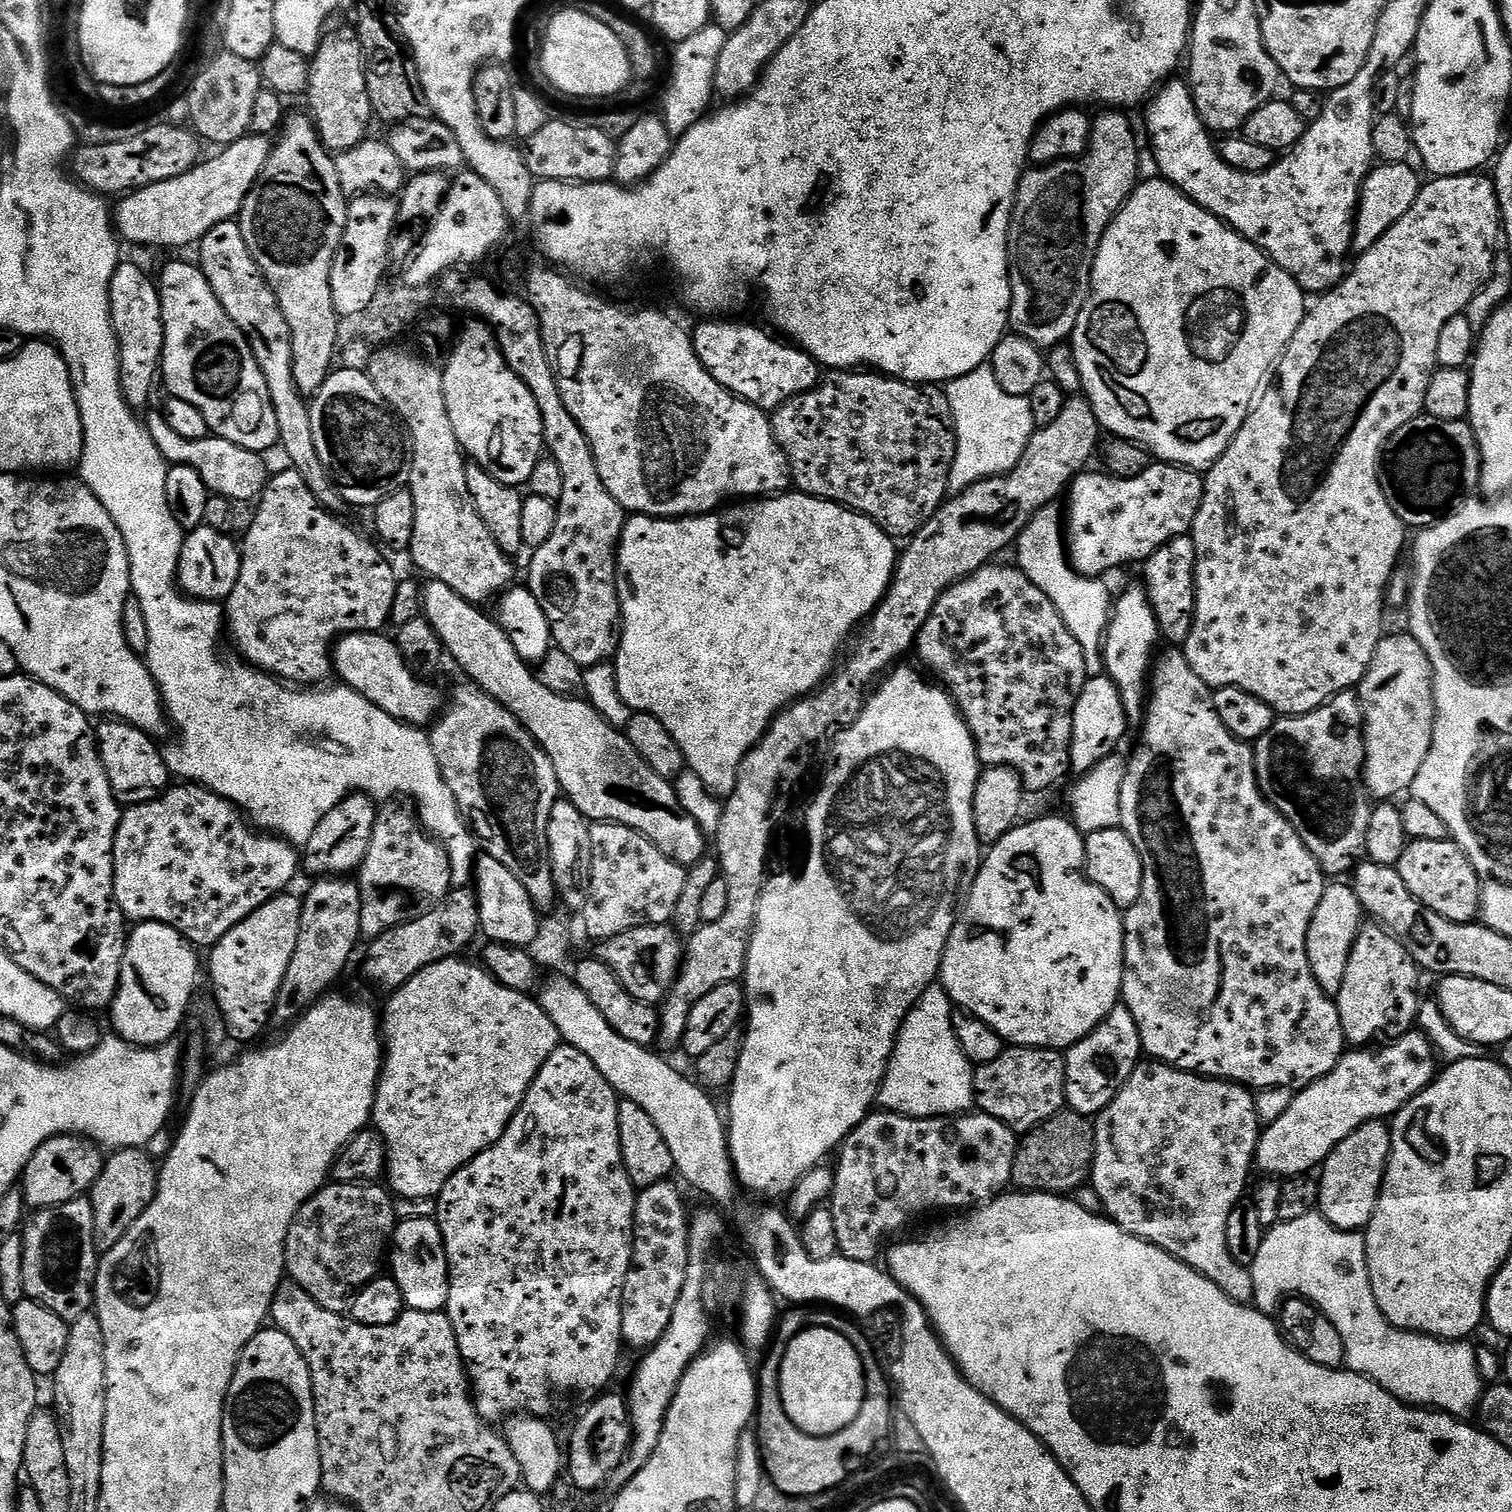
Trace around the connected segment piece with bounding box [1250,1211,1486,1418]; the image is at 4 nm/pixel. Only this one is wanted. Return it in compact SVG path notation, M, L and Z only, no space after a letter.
M1319 1211L1306 1214L1302 1218L1280 1220L1265 1231L1264 1241L1258 1249L1258 1258L1254 1258L1250 1271L1254 1278L1252 1304L1259 1312L1275 1313L1282 1303L1282 1298L1293 1296L1315 1304L1321 1314L1330 1318L1330 1322L1334 1322L1334 1330L1342 1334L1347 1371L1369 1376L1373 1382L1394 1394L1394 1398L1398 1398L1403 1404L1447 1412L1449 1416L1457 1418L1467 1417L1467 1412L1477 1411L1480 1395L1484 1393L1486 1385L1478 1374L1476 1348L1463 1340L1443 1341L1434 1336L1403 1332L1388 1323L1370 1286L1366 1246L1360 1232L1338 1230L1333 1224L1328 1224Z

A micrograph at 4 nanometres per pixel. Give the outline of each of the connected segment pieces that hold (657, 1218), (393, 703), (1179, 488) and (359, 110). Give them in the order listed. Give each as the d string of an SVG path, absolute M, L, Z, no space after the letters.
M671 1179L658 1182L654 1186L639 1189L634 1210L634 1230L632 1231L632 1265L626 1274L626 1286L622 1290L622 1341L632 1348L647 1350L666 1334L670 1318L674 1318L674 1306L682 1294L682 1286L688 1273L688 1225L690 1208L684 1205L684 1196L672 1185Z
M354 632L351 636L341 636L334 645L332 654L335 675L341 676L343 683L358 694L362 694L374 706L386 710L395 720L403 720L409 726L424 726L437 719L442 708L442 696L434 685L428 684L427 679L421 678L409 668L408 663L402 658L400 648L395 639L384 637L380 632Z
M1154 462L1134 478L1118 478L1100 470L1092 471L1081 472L1066 493L1066 551L1072 567L1081 576L1104 578L1107 572L1123 564L1139 565L1166 542L1191 533L1198 506L1204 497L1204 476L1199 471L1163 462Z
M355 27L329 31L318 50L310 57L306 100L312 109L310 115L316 125L316 135L333 154L349 152L363 140L369 139L368 127L374 121L370 94L366 90L364 51L359 31Z

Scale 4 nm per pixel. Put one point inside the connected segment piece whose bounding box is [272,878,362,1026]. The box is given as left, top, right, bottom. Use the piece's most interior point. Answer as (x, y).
(330, 913)

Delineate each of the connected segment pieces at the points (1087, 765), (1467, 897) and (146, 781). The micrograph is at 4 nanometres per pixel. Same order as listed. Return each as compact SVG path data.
M1106 674L1091 677L1082 686L1082 694L1077 698L1074 706L1074 726L1072 727L1072 745L1070 746L1071 771L1076 774L1083 774L1091 770L1098 762L1102 762L1106 757L1113 755L1120 744L1120 739L1124 736L1124 731L1130 727L1130 721L1126 710L1122 706L1122 698L1118 686Z
M1449 838L1438 842L1414 840L1404 847L1404 853L1394 865L1398 874L1402 874L1402 882L1406 882L1406 890L1425 904L1434 914L1442 914L1442 918L1450 918L1450 922L1471 924L1480 916L1480 878L1470 858Z
M104 718L95 725L94 735L106 778L110 778L112 793L121 805L131 806L157 800L160 793L169 787L170 773L164 765L161 745L156 745L149 733L138 730L124 720Z

